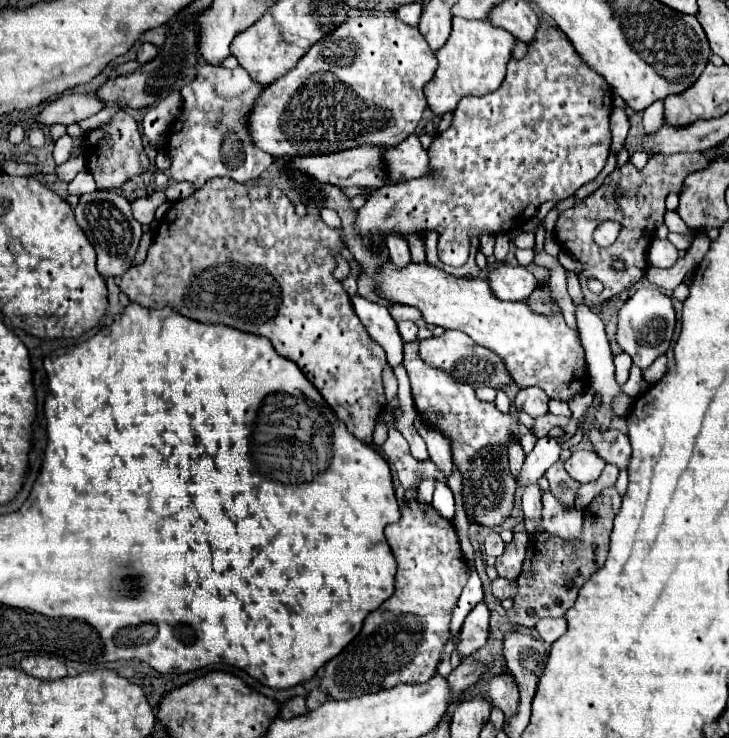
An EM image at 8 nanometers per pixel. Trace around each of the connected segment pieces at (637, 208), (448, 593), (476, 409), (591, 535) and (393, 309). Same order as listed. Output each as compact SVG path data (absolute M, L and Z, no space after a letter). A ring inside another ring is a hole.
M692 152L692 154L674 154L674 156L650 156L644 170L636 170L634 164L618 166L618 168L614 168L614 172L610 176L606 176L604 184L596 192L592 192L588 198L580 200L580 202L576 202L572 208L564 210L558 216L558 222L554 228L556 242L560 244L562 250L566 250L568 254L572 254L574 258L578 258L582 262L584 270L578 274L578 280L582 286L584 302L590 308L602 300L610 300L612 296L616 296L628 288L634 288L644 278L646 268L648 268L646 252L654 240L656 228L664 222L666 196L670 192L680 192L684 186L684 178L696 170L708 168L708 164L710 164L710 160L702 152ZM606 220L618 222L622 226L622 230L612 246L602 248L594 242L592 234L594 234L596 226ZM618 256L624 262L624 270L614 270L614 266L612 266L614 258L618 258ZM588 276L592 276L604 284L604 290L600 294L592 294L586 288Z
M418 500L402 502L400 512L402 512L400 520L394 524L388 524L384 530L388 546L392 548L392 554L398 564L396 590L376 612L368 614L360 634L336 658L332 658L324 666L326 674L322 678L322 688L334 700L362 696L362 694L368 694L368 690L376 692L382 688L394 688L396 684L402 684L402 682L404 684L428 682L432 676L436 676L438 664L448 644L452 610L456 608L460 592L468 580L468 566L464 562L456 530L446 518L440 518L440 514L436 514L436 510L430 504L424 504Z
M418 342L404 344L404 366L410 376L414 406L422 416L422 422L444 434L450 440L454 466L462 474L462 500L470 520L484 528L500 526L514 508L516 478L508 468L508 442L518 442L520 422L512 414L502 414L494 402L482 402L476 398L474 388L454 380L424 362L416 354Z
M610 486L604 488L588 508L584 508L584 534L580 546L568 546L566 542L560 542L560 538L552 538L550 534L544 534L538 540L530 542L522 574L518 576L518 594L514 598L514 608L508 610L508 620L514 626L520 624L534 628L540 618L558 618L566 614L566 610L576 602L578 590L584 586L584 582L606 562L612 522L620 510L620 502L620 494L614 486Z
M394 304L388 308L392 318L394 320L412 320L412 322L420 322L422 316L420 316L420 310L418 308L412 308L412 306L404 306L404 304Z

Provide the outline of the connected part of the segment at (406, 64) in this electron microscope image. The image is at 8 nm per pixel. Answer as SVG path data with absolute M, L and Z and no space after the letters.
M362 14L348 18L348 22L316 42L292 70L264 88L256 110L252 110L252 138L264 152L290 158L332 154L362 144L396 146L416 130L426 110L424 86L432 80L436 68L438 60L420 30L402 22L396 14Z

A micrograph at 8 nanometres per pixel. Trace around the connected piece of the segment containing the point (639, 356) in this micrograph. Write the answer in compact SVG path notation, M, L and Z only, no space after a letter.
M640 288L636 290L634 296L628 298L628 302L618 312L616 340L618 340L618 346L632 356L632 362L640 370L644 370L660 354L668 350L674 334L674 326L676 326L676 314L674 314L672 300L658 288Z

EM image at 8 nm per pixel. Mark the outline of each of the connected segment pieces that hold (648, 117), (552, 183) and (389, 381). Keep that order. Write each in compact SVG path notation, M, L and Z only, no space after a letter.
M656 100L644 110L644 130L658 130L664 122L664 102Z
M540 22L540 30L536 32L536 38L528 46L526 56L522 60L512 58L508 62L508 72L506 72L506 78L504 78L502 86L498 90L490 92L490 94L484 94L484 96L464 96L460 100L458 108L454 110L452 126L446 132L436 134L434 142L428 148L432 176L418 178L418 180L412 180L412 182L404 182L404 184L388 184L388 186L382 186L380 190L376 190L372 196L368 196L366 204L358 210L358 214L354 218L354 232L360 234L360 236L366 236L366 234L408 236L408 234L412 234L412 226L428 226L430 230L436 230L439 234L438 256L440 260L446 262L448 266L464 266L464 262L468 260L468 250L470 250L470 238L472 236L500 234L500 232L510 232L514 228L522 228L528 220L534 218L540 204L544 204L548 200L564 200L564 198L572 196L582 184L586 184L586 182L590 182L598 176L598 172L606 164L610 142L612 142L610 126L608 126L610 112L612 112L612 90L610 90L608 82L580 58L580 54L574 50L574 46L570 44L570 40L564 34L560 34L548 22Z
M384 368L384 390L386 390L386 400L392 402L396 398L396 378L392 374L392 368Z

